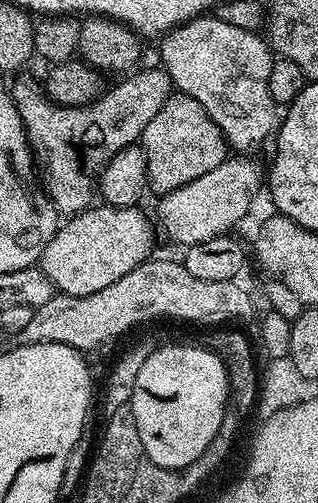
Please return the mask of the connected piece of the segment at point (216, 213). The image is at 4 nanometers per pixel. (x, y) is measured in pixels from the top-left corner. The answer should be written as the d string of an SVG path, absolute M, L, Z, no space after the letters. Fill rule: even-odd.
M228 156L218 168L182 184L174 192L163 195L156 206L155 221L159 229L180 248L202 244L206 240L223 238L248 214L256 193L262 190L266 182L266 170L252 159L252 156Z

